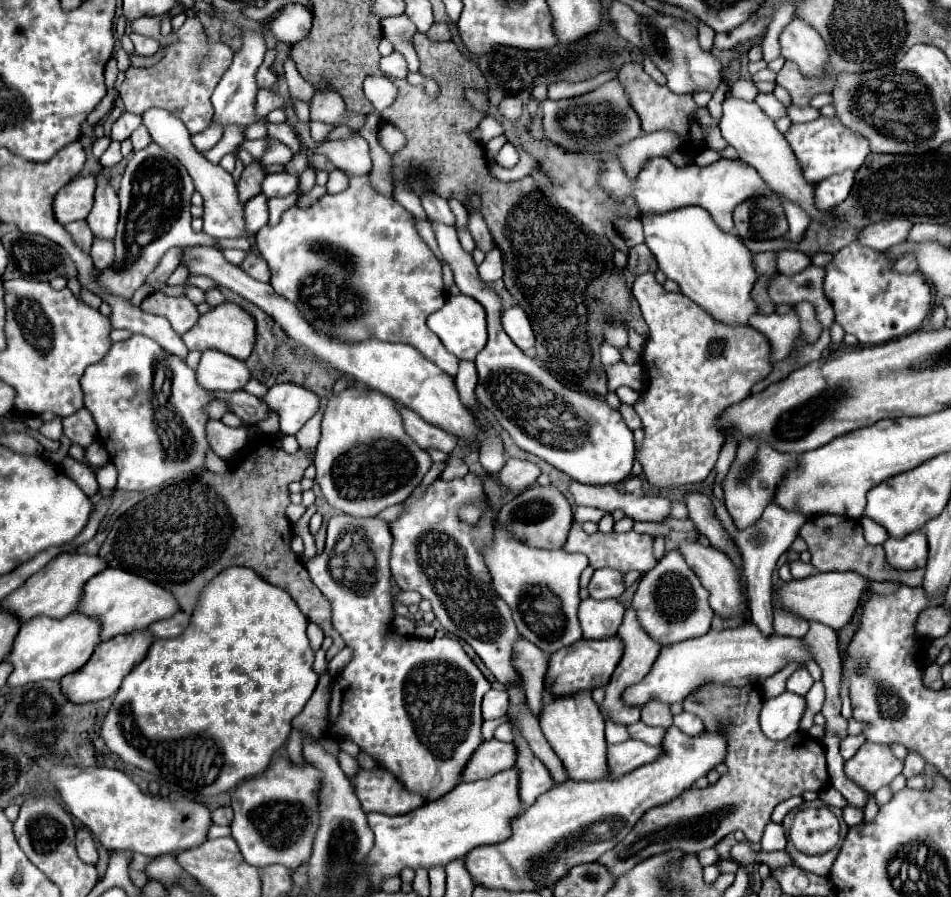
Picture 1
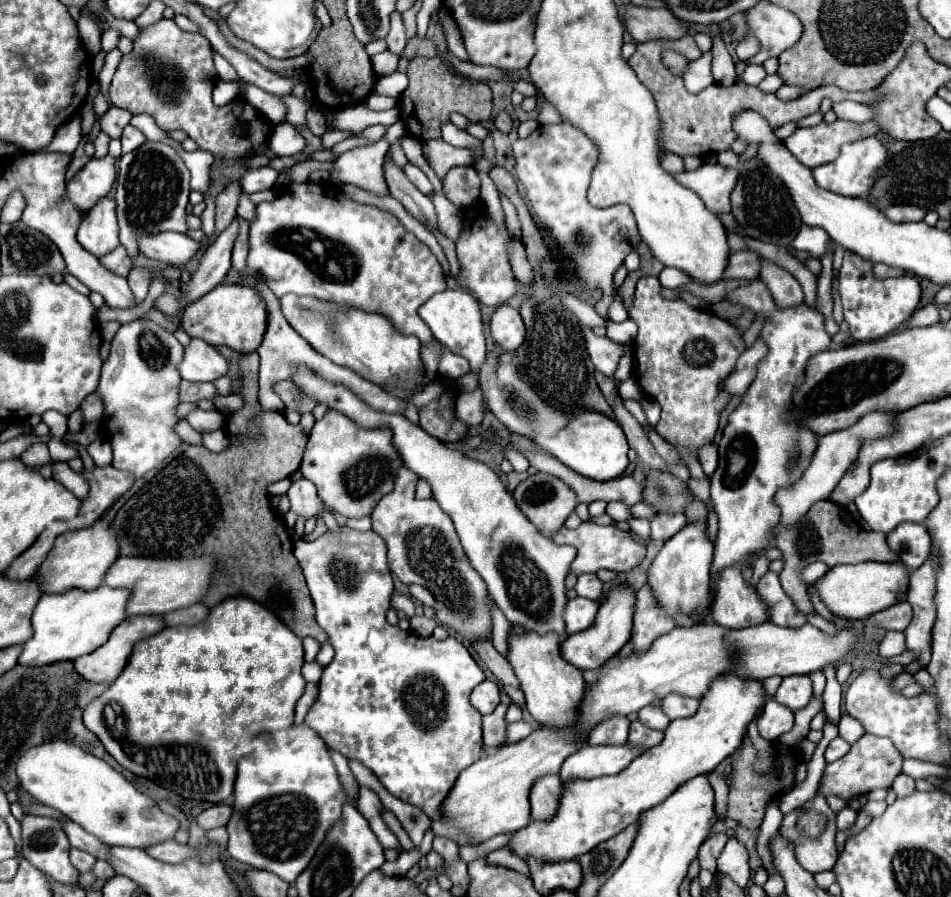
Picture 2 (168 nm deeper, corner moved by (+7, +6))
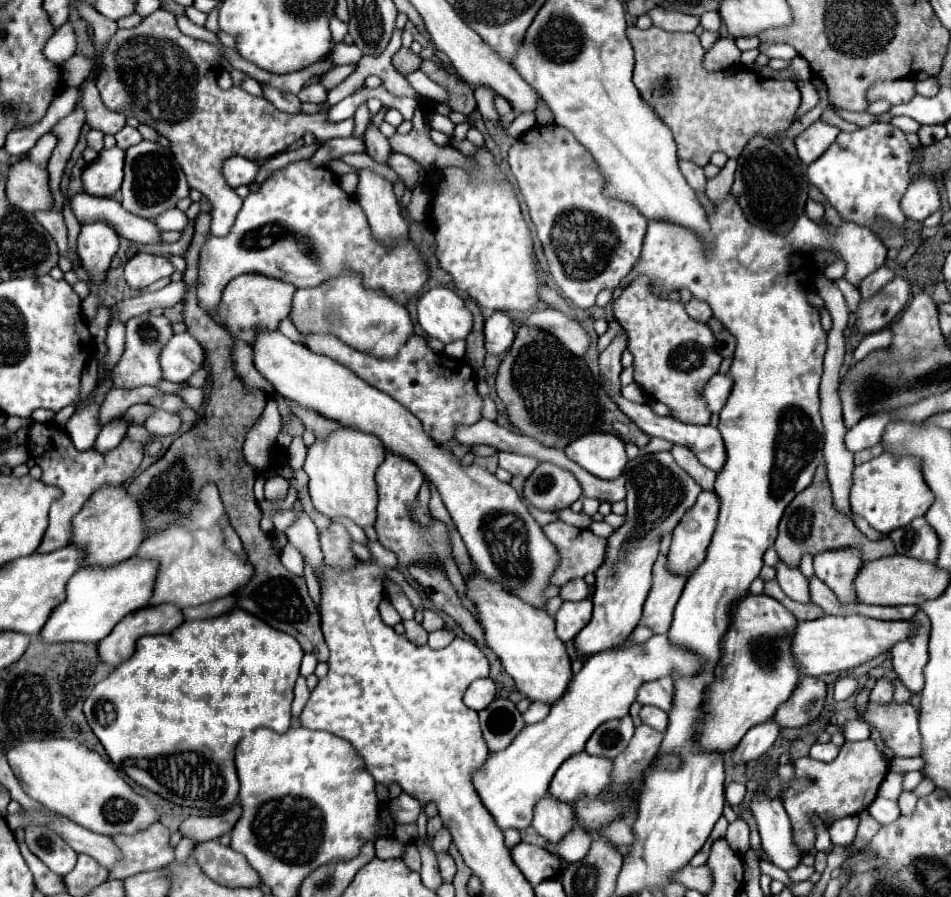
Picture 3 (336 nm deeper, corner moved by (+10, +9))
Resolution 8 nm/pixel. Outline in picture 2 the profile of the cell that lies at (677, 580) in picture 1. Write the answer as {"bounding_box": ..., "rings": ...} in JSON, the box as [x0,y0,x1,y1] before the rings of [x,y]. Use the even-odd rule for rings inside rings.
{"bounding_box":[649,523,713,627],"rings":[[[687,523],[657,553],[649,567],[649,585],[659,605],[677,619],[681,627],[693,627],[709,603],[709,569],[713,561],[713,541],[707,535],[707,523]]]}

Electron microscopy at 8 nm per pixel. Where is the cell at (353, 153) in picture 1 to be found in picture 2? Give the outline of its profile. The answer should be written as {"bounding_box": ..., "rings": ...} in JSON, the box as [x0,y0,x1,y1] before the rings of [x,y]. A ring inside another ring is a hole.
{"bounding_box":[331,139,389,195],"rings":[[[381,139],[375,145],[351,149],[333,163],[331,179],[339,185],[351,183],[373,195],[389,195],[389,187],[383,177],[383,161],[389,151],[389,141]]]}

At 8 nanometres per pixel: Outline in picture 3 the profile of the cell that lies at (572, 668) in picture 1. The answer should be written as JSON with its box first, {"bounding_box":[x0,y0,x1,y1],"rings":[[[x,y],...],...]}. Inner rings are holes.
{"bounding_box":[576,452,702,658],"rings":[[[670,452],[642,454],[626,464],[626,522],[608,538],[608,556],[596,570],[596,590],[592,594],[592,620],[576,634],[576,650],[588,658],[596,652],[616,648],[636,628],[642,604],[650,590],[650,568],[660,550],[660,536],[672,532],[684,512],[694,506],[702,488],[674,462]]]}

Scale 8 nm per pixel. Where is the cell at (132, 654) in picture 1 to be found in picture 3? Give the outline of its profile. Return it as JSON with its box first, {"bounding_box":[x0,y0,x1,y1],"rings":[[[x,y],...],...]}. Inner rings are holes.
{"bounding_box":[98,604,182,668],"rings":[[[174,604],[146,606],[124,616],[116,628],[98,642],[98,658],[110,668],[120,666],[134,654],[136,640],[146,634],[170,634],[178,624],[182,624],[182,610]]]}

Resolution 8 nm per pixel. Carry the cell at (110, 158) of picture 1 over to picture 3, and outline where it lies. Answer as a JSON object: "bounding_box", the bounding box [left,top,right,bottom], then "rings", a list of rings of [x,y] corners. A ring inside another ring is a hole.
{"bounding_box":[86,130,104,152],"rings":[[[90,130],[88,132],[88,136],[86,136],[86,142],[88,142],[88,148],[92,148],[92,150],[96,150],[96,152],[100,152],[104,146],[104,134],[100,132],[100,130]]]}

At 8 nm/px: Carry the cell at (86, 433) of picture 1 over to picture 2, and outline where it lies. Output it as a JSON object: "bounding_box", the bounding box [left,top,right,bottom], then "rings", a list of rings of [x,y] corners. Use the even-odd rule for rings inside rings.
{"bounding_box":[81,393,103,421],"rings":[[[97,393],[89,395],[85,399],[85,403],[81,405],[81,411],[85,415],[85,421],[97,421],[103,417],[103,403],[101,403],[101,397]]]}

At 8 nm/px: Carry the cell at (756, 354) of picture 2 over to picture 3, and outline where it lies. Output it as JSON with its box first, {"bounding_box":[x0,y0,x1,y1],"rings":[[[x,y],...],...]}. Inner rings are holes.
{"bounding_box":[704,374,734,412],"rings":[[[716,374],[712,376],[712,380],[708,380],[704,388],[704,396],[710,412],[720,412],[720,408],[726,404],[730,396],[732,386],[734,386],[734,380],[730,378],[730,374]]]}

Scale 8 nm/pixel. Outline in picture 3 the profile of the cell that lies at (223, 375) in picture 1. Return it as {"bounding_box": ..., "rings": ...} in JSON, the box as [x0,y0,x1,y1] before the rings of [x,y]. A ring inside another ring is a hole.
{"bounding_box":[160,332,204,382],"rings":[[[188,332],[174,334],[160,356],[164,380],[186,382],[204,366],[204,360],[204,348],[198,344],[198,340],[194,340]]]}

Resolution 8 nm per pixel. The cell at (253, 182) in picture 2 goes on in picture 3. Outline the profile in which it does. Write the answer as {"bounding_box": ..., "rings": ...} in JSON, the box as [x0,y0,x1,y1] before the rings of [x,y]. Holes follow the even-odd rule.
{"bounding_box":[224,156,260,188],"rings":[[[236,156],[232,160],[226,160],[226,164],[224,164],[224,178],[226,178],[226,182],[232,188],[238,188],[242,184],[244,186],[250,186],[256,180],[258,170],[260,170],[260,164],[258,162]]]}

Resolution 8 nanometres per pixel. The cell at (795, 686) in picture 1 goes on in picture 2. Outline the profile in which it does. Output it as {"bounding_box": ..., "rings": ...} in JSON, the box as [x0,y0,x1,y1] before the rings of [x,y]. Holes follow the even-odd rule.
{"bounding_box":[775,675,813,713],"rings":[[[807,675],[785,677],[775,693],[775,701],[789,707],[793,713],[807,707],[811,697],[813,697],[813,687],[811,687],[811,679]]]}

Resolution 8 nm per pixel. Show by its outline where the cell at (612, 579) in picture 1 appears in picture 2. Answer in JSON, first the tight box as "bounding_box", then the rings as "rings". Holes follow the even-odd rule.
{"bounding_box":[575,573,603,601],"rings":[[[585,573],[585,575],[579,575],[579,577],[577,577],[575,591],[577,591],[579,597],[599,601],[601,595],[603,595],[603,583],[597,579],[597,575],[593,575],[593,573]]]}

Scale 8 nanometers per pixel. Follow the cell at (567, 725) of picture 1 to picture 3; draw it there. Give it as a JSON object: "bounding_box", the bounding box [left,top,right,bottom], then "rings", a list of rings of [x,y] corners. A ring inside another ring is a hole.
{"bounding_box":[466,572,574,706],"rings":[[[478,572],[466,586],[468,598],[480,612],[480,624],[486,632],[486,644],[502,660],[502,666],[514,678],[516,688],[530,700],[540,700],[550,706],[556,704],[566,694],[574,674],[566,644],[554,632],[554,618],[548,616],[544,610],[528,606],[514,594],[498,588],[498,584],[490,584]]]}

